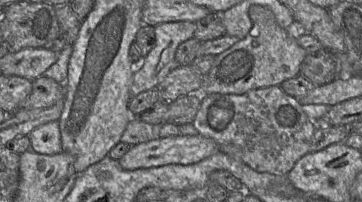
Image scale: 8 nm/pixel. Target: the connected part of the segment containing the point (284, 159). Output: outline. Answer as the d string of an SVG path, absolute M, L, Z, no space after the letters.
M280 86L254 89L244 94L201 95L200 107L192 125L198 134L216 142L221 152L240 160L257 172L278 177L286 177L295 163L310 153L311 140L317 128L316 123L304 113L299 100L287 95Z

